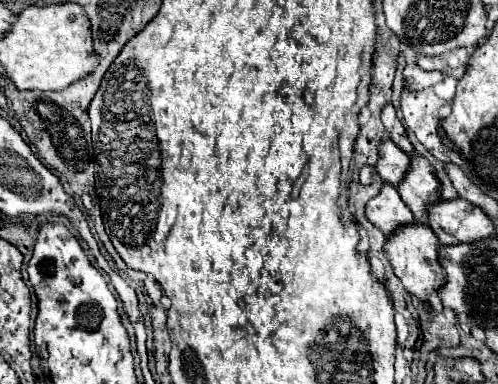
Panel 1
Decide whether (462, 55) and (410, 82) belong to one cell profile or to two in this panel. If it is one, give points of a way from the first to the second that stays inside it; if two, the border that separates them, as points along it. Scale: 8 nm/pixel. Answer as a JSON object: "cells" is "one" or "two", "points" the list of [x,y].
{"cells":"two","points":[[416,63],[420,68],[422,68],[422,70],[438,71],[441,72],[445,77]]}

